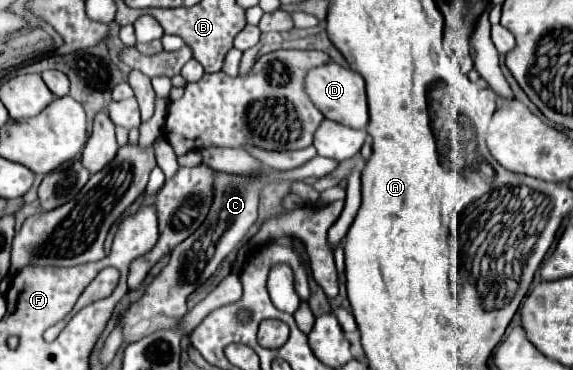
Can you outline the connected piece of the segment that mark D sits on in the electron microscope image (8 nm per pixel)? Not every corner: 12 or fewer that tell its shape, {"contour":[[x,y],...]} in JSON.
{"contour":[[328,62],[306,76],[318,110],[366,128],[368,102],[358,72]]}

